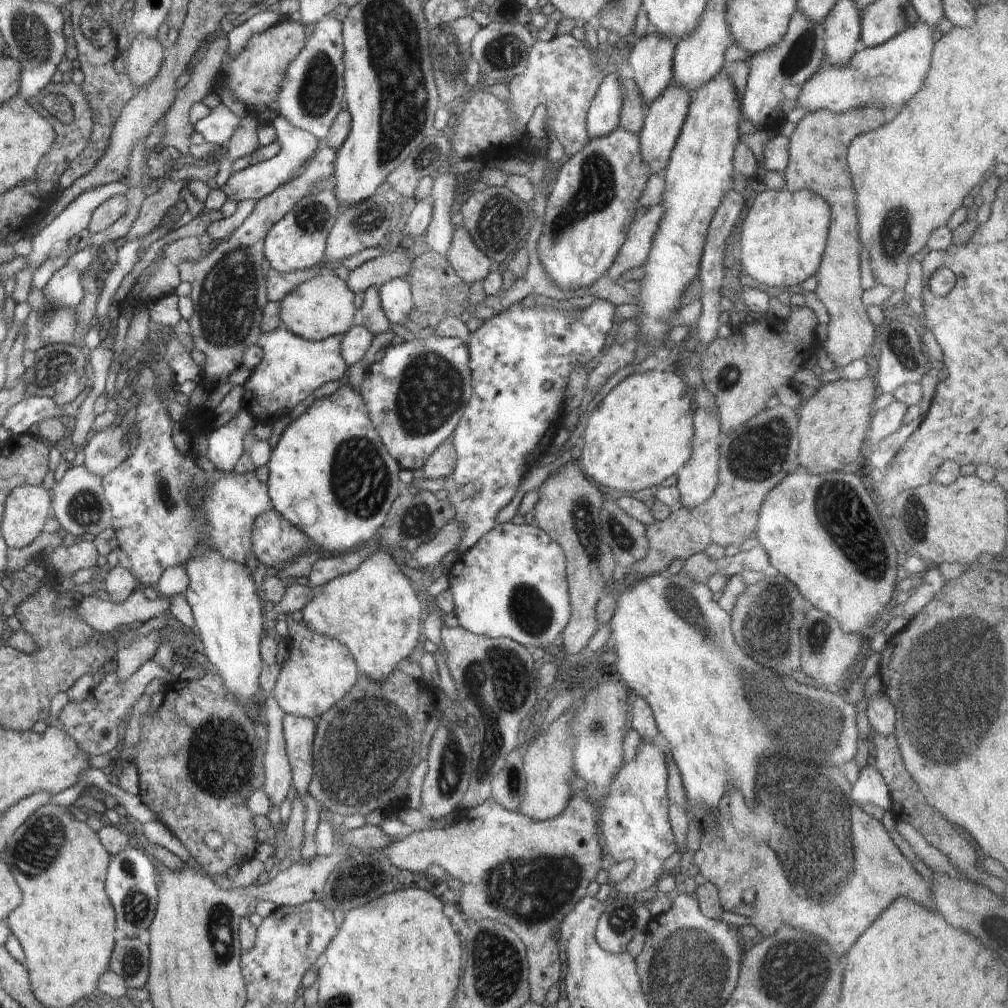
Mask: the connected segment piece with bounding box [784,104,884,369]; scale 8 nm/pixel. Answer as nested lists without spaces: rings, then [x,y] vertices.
[[[868,104],[866,108],[856,108],[856,110],[846,112],[832,112],[822,109],[806,113],[797,122],[796,128],[789,138],[789,163],[784,172],[787,189],[791,193],[800,192],[800,190],[814,190],[816,194],[820,194],[828,202],[830,214],[832,214],[826,248],[822,254],[820,268],[815,274],[816,280],[818,280],[815,293],[830,315],[827,340],[819,345],[822,345],[826,354],[834,360],[836,369],[844,368],[854,360],[866,360],[873,354],[872,342],[874,342],[876,330],[866,314],[866,307],[862,304],[864,290],[860,282],[860,252],[863,247],[860,242],[860,230],[858,230],[858,216],[856,216],[856,192],[852,185],[852,178],[850,178],[846,152],[848,152],[848,145],[853,138],[860,136],[860,134],[866,134],[870,130],[876,130],[878,126],[882,126],[882,122],[884,122],[884,118],[882,118],[882,112],[878,110],[878,104],[876,106]]]

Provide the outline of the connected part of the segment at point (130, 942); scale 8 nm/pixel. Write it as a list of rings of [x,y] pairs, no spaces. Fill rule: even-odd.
[[[122,938],[115,942],[108,968],[122,977],[126,988],[142,988],[149,975],[149,948],[138,938]]]

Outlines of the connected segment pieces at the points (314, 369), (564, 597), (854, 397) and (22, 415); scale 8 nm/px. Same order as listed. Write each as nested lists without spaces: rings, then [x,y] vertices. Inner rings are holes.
[[[280,325],[268,334],[260,333],[257,345],[262,348],[264,357],[254,367],[250,378],[243,386],[242,407],[246,408],[249,419],[253,423],[275,423],[285,414],[289,414],[294,406],[300,404],[316,388],[330,380],[345,380],[348,366],[340,352],[340,342],[344,334],[332,336],[321,341],[309,341],[292,334]]]
[[[506,522],[504,524],[497,524],[494,528],[491,528],[471,549],[466,550],[459,554],[458,559],[452,565],[449,570],[449,592],[453,596],[453,602],[455,604],[454,613],[459,620],[459,625],[470,632],[480,635],[489,636],[490,638],[509,638],[514,642],[524,646],[528,652],[533,653],[536,648],[543,648],[550,652],[550,648],[557,648],[560,641],[561,632],[566,628],[571,615],[570,606],[570,592],[568,588],[568,578],[566,574],[566,558],[565,554],[560,548],[560,544],[556,540],[552,540],[544,530],[542,530],[537,524],[518,525],[512,522]]]
[[[872,373],[854,382],[836,380],[824,383],[813,396],[805,398],[798,408],[799,466],[802,466],[808,474],[847,470],[852,462],[856,462],[860,452],[866,452],[865,440],[874,413],[872,405],[877,398]]]
[[[88,390],[82,391],[72,402],[59,406],[52,397],[30,396],[16,402],[6,418],[2,420],[2,426],[10,430],[12,434],[26,434],[35,430],[36,425],[44,418],[59,418],[62,416],[78,416],[78,408],[86,400]]]

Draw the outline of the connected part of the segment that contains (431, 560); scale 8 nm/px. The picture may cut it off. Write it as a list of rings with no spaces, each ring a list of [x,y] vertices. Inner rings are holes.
[[[451,520],[442,530],[438,530],[438,534],[428,544],[418,546],[413,558],[419,566],[438,567],[448,552],[457,550],[460,538],[462,538],[462,528],[458,526],[456,520]]]

